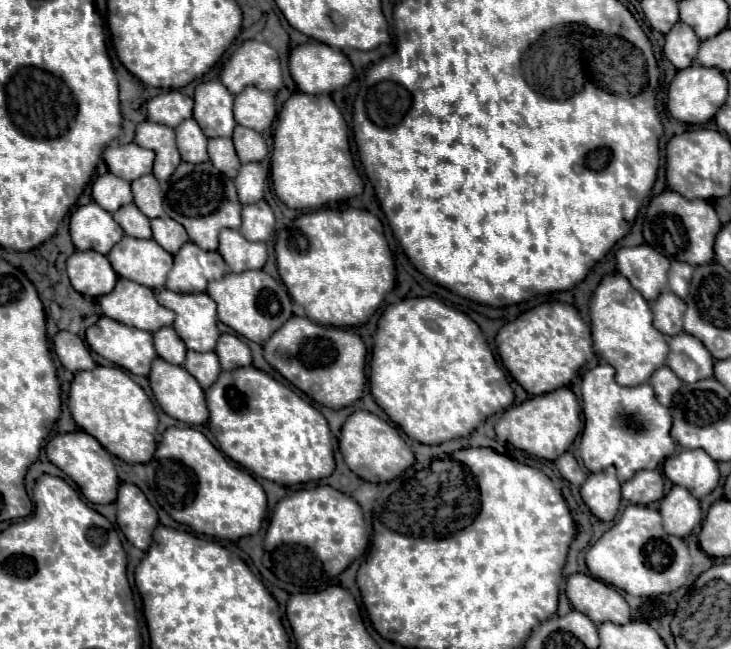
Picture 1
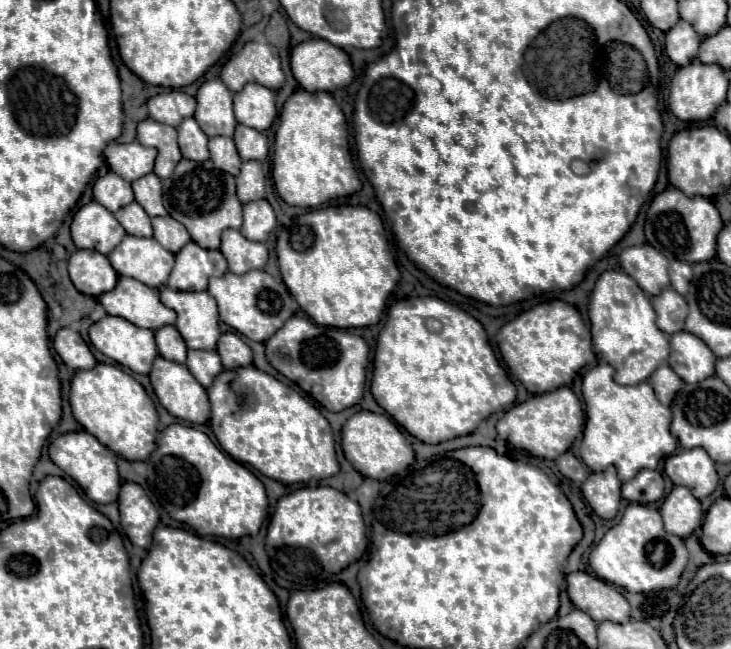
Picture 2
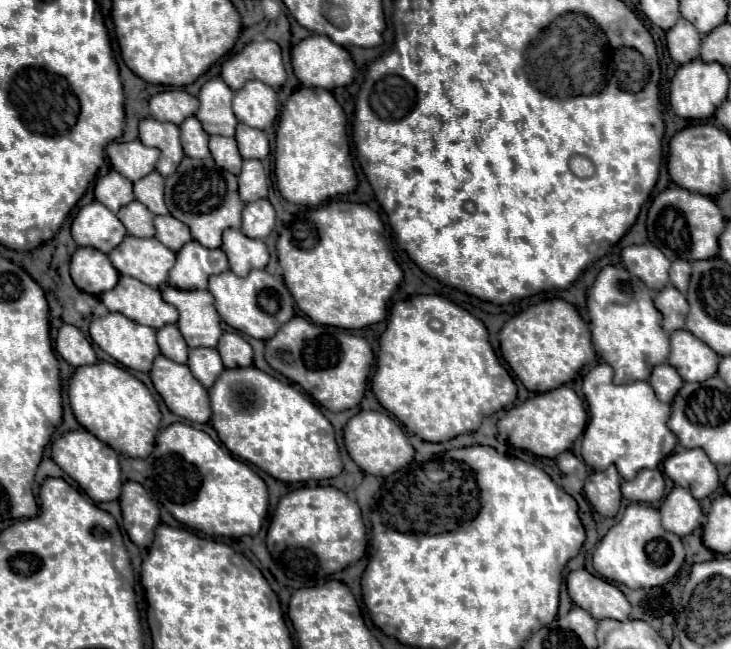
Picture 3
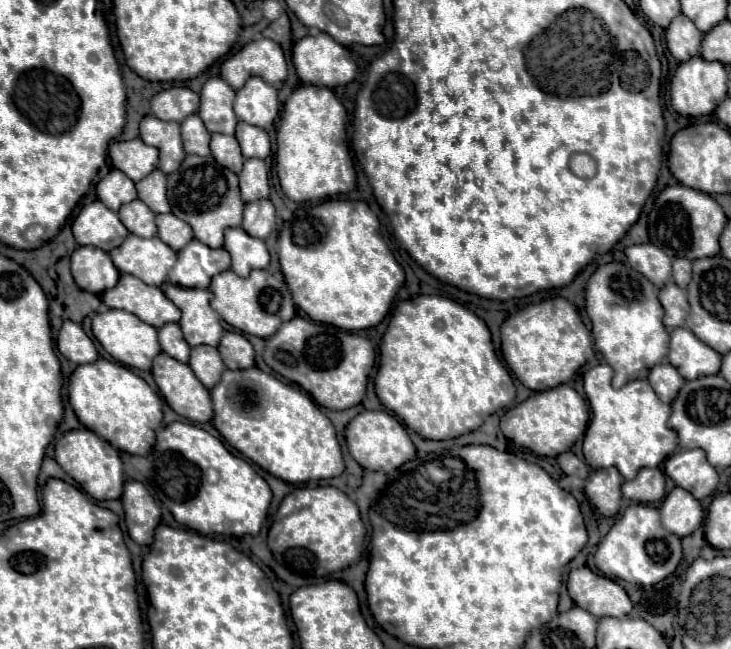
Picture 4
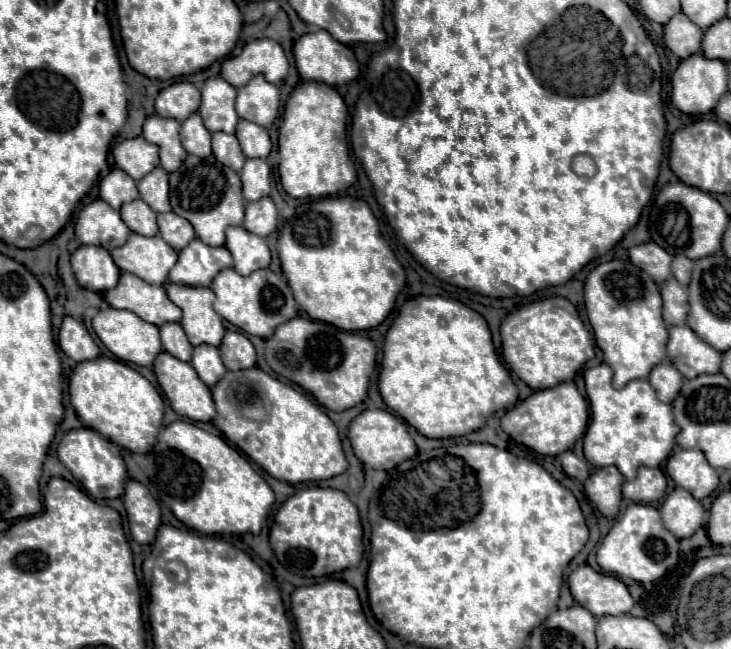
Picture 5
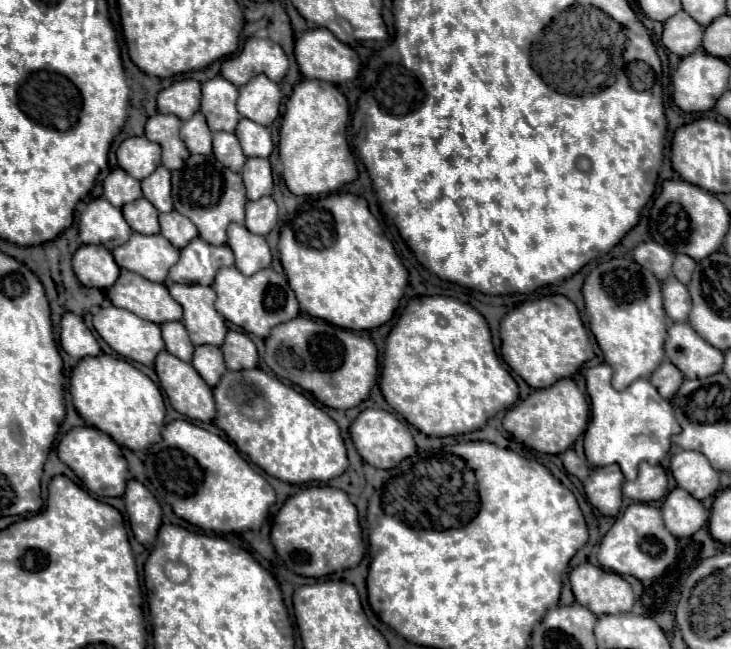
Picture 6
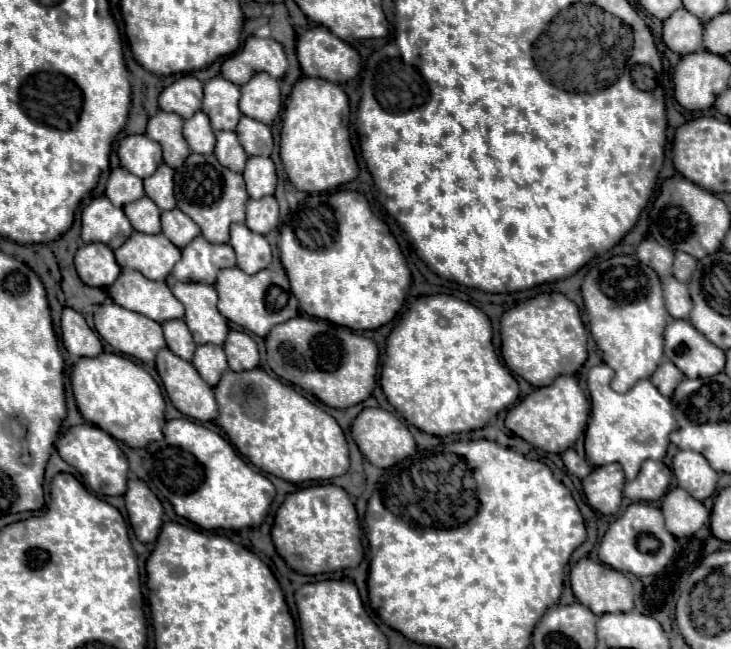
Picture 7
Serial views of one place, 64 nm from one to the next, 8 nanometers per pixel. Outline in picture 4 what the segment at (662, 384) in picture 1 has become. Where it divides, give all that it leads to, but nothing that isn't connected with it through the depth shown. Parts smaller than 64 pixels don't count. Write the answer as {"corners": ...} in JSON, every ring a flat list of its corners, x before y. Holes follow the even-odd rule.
{"corners":[[664,362,664,364,658,364,656,368,652,368,652,372,648,376,648,382,652,384,658,398,664,404,670,404,676,398,676,394,680,392,680,388,684,384,684,378,676,372,676,368,672,368,672,364]]}

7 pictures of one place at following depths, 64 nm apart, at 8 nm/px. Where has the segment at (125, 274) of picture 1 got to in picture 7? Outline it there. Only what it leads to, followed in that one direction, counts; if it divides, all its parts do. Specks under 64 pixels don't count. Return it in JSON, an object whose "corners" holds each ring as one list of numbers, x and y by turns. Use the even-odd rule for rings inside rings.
{"corners":[[134,232,114,250,114,256,122,268,138,270,150,280,166,280,172,266,180,260,180,248,176,248,164,234]]}

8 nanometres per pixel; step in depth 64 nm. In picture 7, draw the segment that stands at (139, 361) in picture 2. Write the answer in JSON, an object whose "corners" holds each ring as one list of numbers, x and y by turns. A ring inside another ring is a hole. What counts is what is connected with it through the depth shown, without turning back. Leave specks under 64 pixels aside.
{"corners":[[108,302,108,304,102,304,96,312,94,312,94,326,98,330,98,334,112,346,116,348,118,352,126,354,126,356,132,356,132,358,138,358,142,360,144,364,150,364,154,362,158,350,162,350,166,344,164,344,164,334,162,334,162,326,142,314,136,314,132,310,126,310,114,302]]}

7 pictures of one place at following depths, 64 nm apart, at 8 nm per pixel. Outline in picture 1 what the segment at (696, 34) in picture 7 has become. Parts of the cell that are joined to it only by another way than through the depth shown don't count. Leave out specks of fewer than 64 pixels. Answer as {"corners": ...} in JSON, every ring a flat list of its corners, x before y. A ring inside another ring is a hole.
{"corners":[[684,22,674,24,672,30,666,34,664,54,674,64,676,70,688,68,692,64,692,60,696,58,698,48,700,48,700,38]]}

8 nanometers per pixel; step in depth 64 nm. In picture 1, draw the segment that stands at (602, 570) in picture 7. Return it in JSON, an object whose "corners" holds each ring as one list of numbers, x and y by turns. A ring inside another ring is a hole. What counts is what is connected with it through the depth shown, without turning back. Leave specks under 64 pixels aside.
{"corners":[[572,574,566,580,566,596,574,610,584,612,592,622,614,622,628,624,630,622,630,606,624,596,586,574]]}

